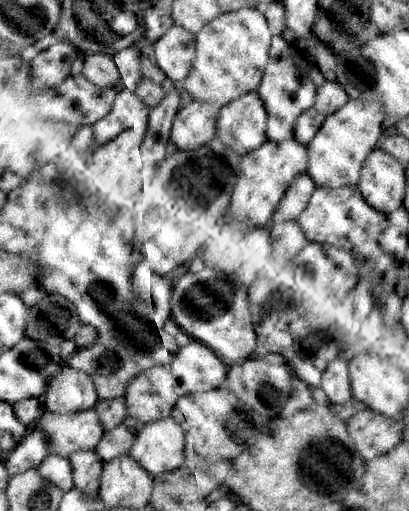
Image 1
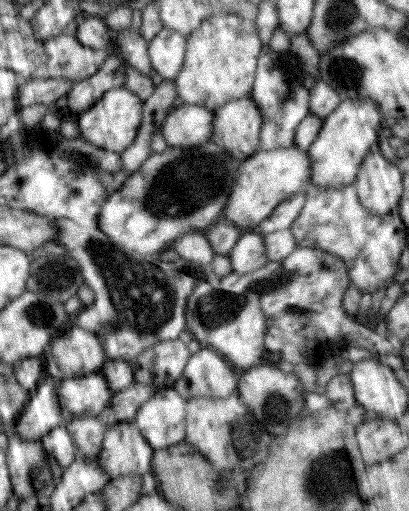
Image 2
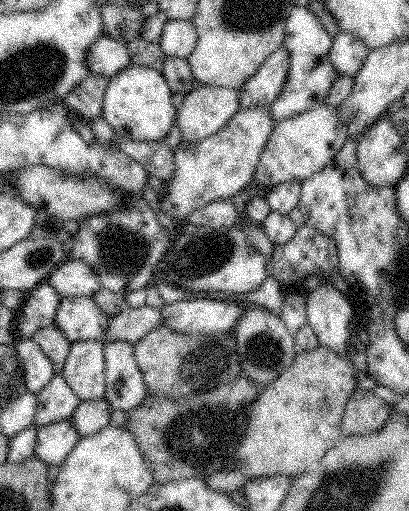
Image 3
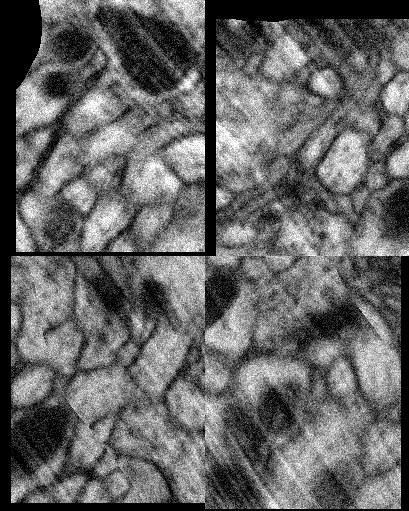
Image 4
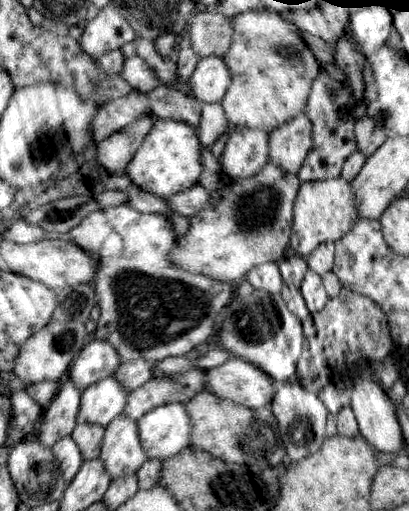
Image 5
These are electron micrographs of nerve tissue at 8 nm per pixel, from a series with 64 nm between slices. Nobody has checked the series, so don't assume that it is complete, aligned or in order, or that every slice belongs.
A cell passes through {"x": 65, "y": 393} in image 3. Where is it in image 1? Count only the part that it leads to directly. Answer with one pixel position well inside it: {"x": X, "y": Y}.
{"x": 75, "y": 507}

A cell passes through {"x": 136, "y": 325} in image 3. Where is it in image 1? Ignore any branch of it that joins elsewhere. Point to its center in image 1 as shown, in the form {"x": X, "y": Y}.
{"x": 118, "y": 442}

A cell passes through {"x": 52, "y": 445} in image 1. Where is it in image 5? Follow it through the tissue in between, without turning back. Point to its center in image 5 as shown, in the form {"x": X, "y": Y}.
{"x": 104, "y": 401}

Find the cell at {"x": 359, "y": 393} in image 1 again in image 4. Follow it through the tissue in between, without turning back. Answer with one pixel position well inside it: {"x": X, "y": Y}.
{"x": 383, "y": 371}

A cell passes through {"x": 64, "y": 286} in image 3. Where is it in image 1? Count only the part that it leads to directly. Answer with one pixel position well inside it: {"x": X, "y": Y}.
{"x": 71, "y": 390}

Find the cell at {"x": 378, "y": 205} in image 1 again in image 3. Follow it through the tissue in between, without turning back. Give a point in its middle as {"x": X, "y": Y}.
{"x": 380, "y": 153}

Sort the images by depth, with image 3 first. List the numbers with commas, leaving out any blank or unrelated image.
3, 5, 4, 2, 1

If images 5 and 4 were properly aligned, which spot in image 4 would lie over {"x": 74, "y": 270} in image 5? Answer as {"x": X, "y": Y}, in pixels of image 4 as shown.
{"x": 76, "y": 7}

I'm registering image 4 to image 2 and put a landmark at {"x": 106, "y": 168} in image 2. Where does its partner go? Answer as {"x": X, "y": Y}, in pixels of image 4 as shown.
{"x": 340, "y": 210}

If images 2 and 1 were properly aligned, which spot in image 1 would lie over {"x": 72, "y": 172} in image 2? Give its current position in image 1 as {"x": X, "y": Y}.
{"x": 112, "y": 224}

